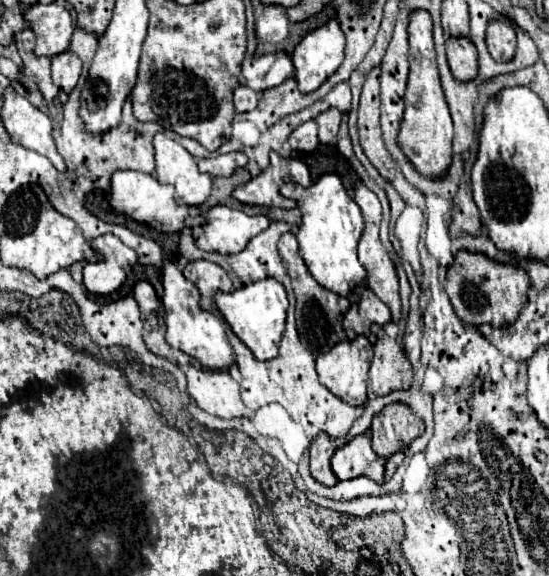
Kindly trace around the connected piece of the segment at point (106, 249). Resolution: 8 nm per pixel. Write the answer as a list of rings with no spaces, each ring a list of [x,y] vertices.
[[[101,235],[91,241],[91,247],[101,255],[101,261],[85,265],[83,285],[93,295],[109,295],[123,285],[127,272],[138,262],[138,256],[115,235]]]

